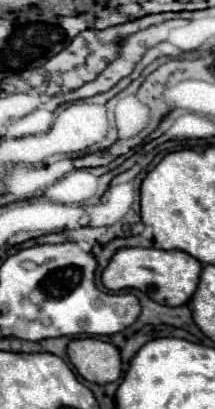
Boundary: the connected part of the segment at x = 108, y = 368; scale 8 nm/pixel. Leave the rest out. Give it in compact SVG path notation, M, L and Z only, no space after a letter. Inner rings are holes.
M93 337L71 339L67 345L67 355L77 373L91 383L105 385L121 377L119 349L107 341Z

